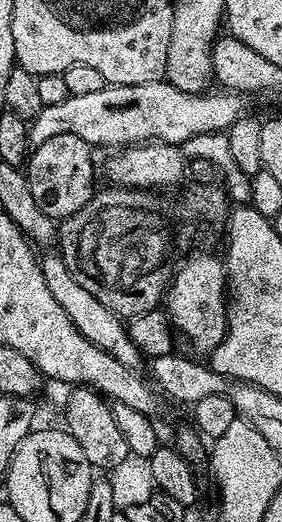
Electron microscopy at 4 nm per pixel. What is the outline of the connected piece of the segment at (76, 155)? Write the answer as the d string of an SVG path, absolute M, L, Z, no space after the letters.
M63 133L59 137L51 137L51 141L43 141L43 145L32 148L24 168L25 180L31 185L31 197L35 197L35 205L43 209L47 218L54 221L66 221L73 215L86 210L88 203L94 198L93 155L91 145L71 133Z

